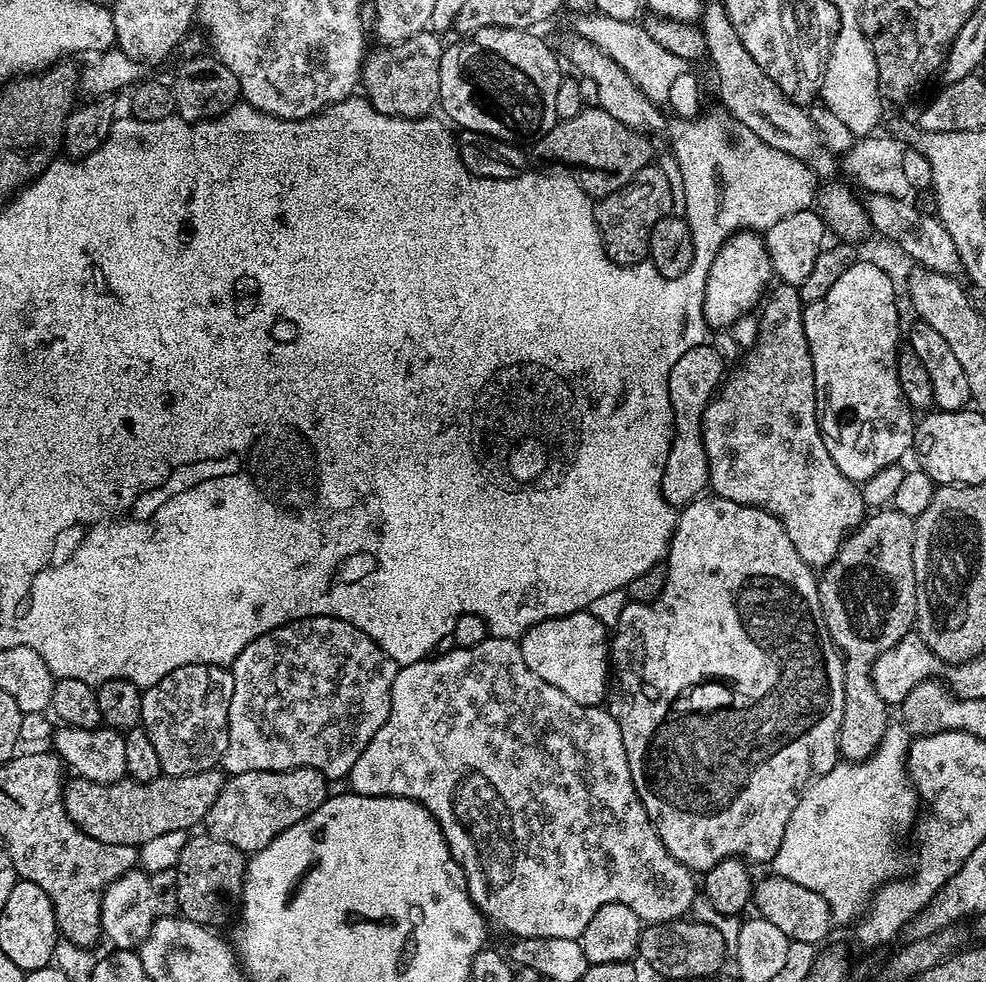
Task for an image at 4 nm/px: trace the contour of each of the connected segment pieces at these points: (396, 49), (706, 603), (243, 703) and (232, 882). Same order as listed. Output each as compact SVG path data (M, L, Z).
M425 30L414 34L408 40L399 40L396 44L376 46L364 58L364 66L360 69L360 84L365 88L367 99L382 114L387 116L403 116L405 119L424 118L433 107L437 107L440 99L440 63L445 45L435 31Z
M704 494L679 509L672 541L668 543L664 585L656 599L628 602L611 633L610 687L606 693L606 707L614 722L618 722L629 777L640 782L645 776L652 783L660 799L660 817L657 815L654 820L660 841L679 864L685 864L693 873L703 874L718 862L733 858L743 858L748 862L757 860L767 865L780 849L786 822L792 820L800 793L813 778L829 772L838 763L836 734L844 709L844 674L839 663L828 660L826 636L814 611L817 583L813 569L798 558L798 550L794 550L794 542L790 542L790 534L786 534L778 518L753 504L739 504L715 494Z
M307 616L305 620L292 620L288 624L280 624L276 628L263 632L247 644L238 653L230 666L232 673L232 697L228 707L228 741L219 767L225 773L237 776L247 772L285 772L291 768L313 768L323 774L329 781L343 781L348 771L358 760L358 754L366 750L370 738L382 730L386 718L390 714L390 690L392 679L396 676L397 665L393 664L384 651L377 646L362 630L358 630L350 622L339 620L333 616Z
M207 834L193 835L186 842L175 866L179 915L190 922L209 926L226 923L228 912L224 908L240 903L240 891L244 888L245 863L245 853L230 846L230 842L222 842Z

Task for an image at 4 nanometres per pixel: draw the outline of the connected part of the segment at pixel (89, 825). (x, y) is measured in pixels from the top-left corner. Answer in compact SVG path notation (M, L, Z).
M219 767L207 768L195 776L160 775L153 780L125 778L113 784L99 784L72 778L64 785L66 814L84 835L103 844L136 848L170 830L188 832L207 817L214 798L222 790L225 773Z

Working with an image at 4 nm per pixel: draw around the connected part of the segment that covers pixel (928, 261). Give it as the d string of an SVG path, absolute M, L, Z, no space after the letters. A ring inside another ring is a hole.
M872 194L867 197L866 211L873 229L876 228L888 240L893 240L910 259L922 268L933 268L947 276L956 276L961 271L958 246L954 246L954 238L940 220L939 216L920 212L915 203L899 196Z

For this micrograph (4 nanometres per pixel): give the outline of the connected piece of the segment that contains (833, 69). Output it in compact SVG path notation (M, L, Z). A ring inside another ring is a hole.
M869 47L864 52L840 52L834 50L828 55L824 67L824 76L820 79L819 99L824 99L828 112L852 135L863 138L877 131L876 123L880 120L880 96L882 89L878 78L878 62L874 50Z

